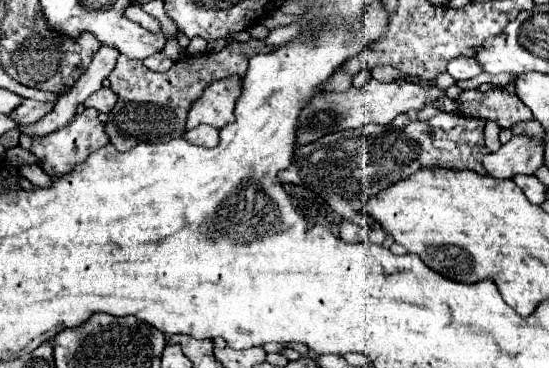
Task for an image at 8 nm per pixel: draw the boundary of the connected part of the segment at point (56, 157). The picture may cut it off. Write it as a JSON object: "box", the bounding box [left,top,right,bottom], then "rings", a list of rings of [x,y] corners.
{"box":[20,109,108,177],"rings":[[[86,109],[82,115],[76,115],[66,127],[50,133],[48,137],[40,137],[40,139],[30,139],[26,135],[20,137],[20,147],[34,153],[36,159],[38,159],[38,165],[50,177],[62,177],[62,175],[70,173],[74,169],[74,165],[86,161],[90,153],[98,151],[104,145],[108,145],[108,137],[104,133],[104,125],[98,121],[96,109]]]}

